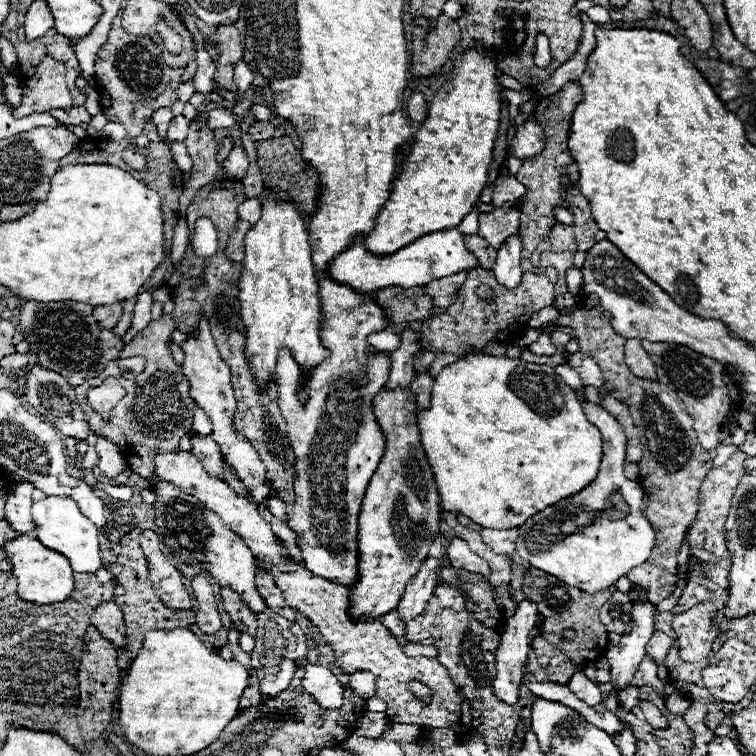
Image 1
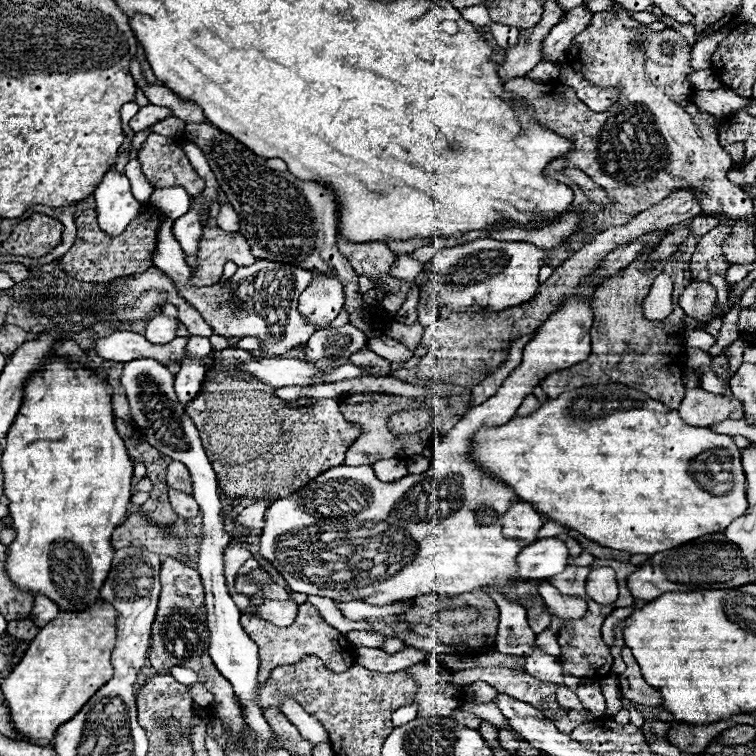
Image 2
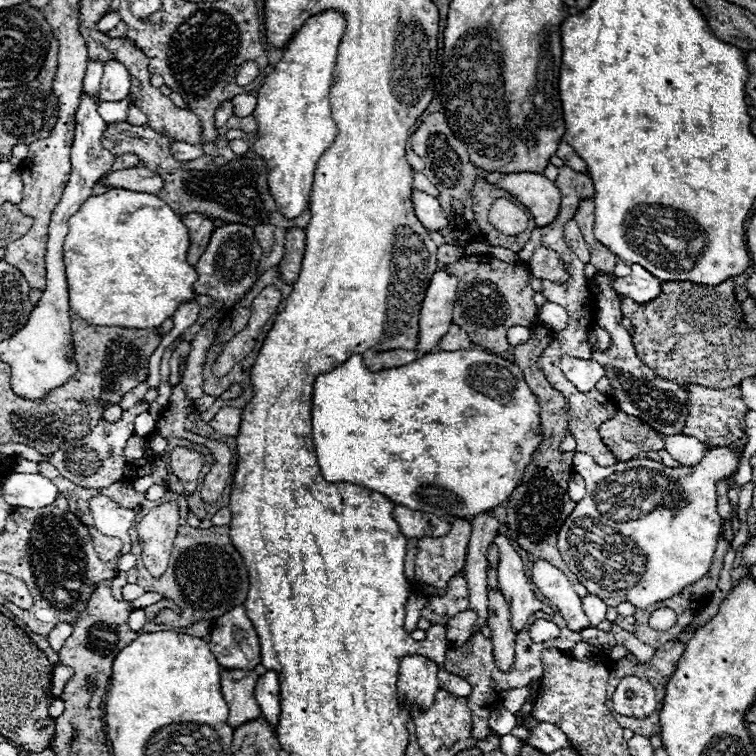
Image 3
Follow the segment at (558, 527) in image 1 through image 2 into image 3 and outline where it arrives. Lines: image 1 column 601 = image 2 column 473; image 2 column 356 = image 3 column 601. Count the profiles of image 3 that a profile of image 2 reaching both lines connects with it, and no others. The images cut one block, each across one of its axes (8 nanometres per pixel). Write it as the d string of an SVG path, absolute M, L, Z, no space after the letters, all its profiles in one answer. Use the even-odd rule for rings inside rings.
M730 448L708 450L704 460L692 468L668 468L648 458L632 458L604 468L598 466L592 456L574 452L574 472L586 480L586 496L558 532L558 552L562 554L564 564L578 576L590 594L598 596L608 606L632 602L636 608L644 610L654 602L672 598L710 570L722 526L722 518L716 512L716 482L736 474L738 464L740 454ZM588 518L598 520L596 528L602 528L606 534L604 542L588 542L588 532L594 532L594 528L588 526Z

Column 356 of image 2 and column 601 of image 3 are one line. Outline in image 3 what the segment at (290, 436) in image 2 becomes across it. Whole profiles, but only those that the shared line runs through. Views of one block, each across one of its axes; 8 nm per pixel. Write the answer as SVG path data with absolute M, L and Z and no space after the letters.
M618 412L600 426L600 436L618 460L632 460L648 450L662 450L664 438L640 418Z

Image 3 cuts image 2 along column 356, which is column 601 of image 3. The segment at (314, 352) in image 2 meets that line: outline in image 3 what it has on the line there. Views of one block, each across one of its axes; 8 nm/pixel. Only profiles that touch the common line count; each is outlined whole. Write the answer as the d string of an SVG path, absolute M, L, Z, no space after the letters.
M594 326L594 330L590 330L590 334L588 334L588 342L590 342L590 346L592 346L594 350L604 352L604 350L610 346L610 336L608 336L608 332L602 330L600 326Z

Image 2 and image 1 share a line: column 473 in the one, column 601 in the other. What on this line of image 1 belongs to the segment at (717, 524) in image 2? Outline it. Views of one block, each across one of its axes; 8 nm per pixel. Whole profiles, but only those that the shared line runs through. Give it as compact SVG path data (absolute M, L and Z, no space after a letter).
M468 352L436 376L430 408L418 410L416 422L438 484L442 510L464 514L482 528L522 526L540 510L586 488L598 474L602 460L602 436L586 420L574 390L564 384L554 368L530 364L522 358Z

